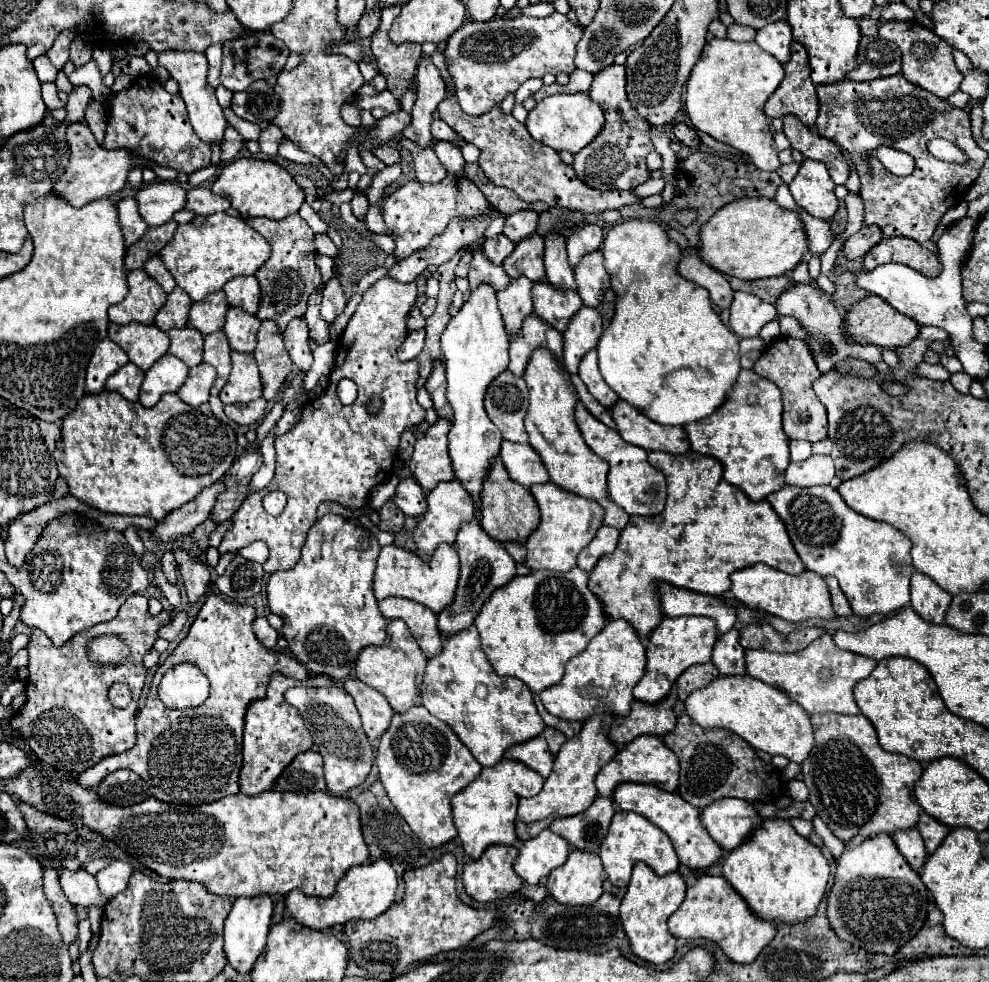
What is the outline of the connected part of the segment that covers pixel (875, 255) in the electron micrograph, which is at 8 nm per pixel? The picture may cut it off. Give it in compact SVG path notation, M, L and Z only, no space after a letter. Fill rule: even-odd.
M886 238L880 240L868 254L864 256L864 268L874 270L880 264L898 262L906 264L924 276L932 278L938 276L942 266L938 262L938 256L926 248L922 248L918 242L912 242L910 238Z

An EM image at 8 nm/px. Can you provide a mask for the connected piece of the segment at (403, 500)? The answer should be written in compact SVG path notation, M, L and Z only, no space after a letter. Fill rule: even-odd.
M406 478L398 484L394 494L394 504L406 514L406 516L420 516L426 510L426 500L420 484L416 484L414 478Z

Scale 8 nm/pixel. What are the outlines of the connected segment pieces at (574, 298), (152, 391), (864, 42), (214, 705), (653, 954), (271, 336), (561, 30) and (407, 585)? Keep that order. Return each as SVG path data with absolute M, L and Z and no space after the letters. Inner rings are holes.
M538 282L532 286L534 314L548 322L558 332L564 332L572 314L580 310L582 300L576 290L556 290L548 282Z
M172 354L162 356L144 376L140 388L140 404L144 408L152 408L162 394L178 392L186 376L188 376L188 366L180 358Z
M862 36L858 50L858 68L852 70L846 78L864 82L894 76L900 74L900 70L902 70L902 54L894 42L888 42L880 36L876 38Z
M208 596L198 612L188 636L170 652L164 664L158 666L144 708L136 714L136 744L116 756L104 758L100 764L84 770L78 782L94 788L114 770L128 768L150 784L154 798L170 804L206 804L224 796L238 794L238 774L242 766L242 730L244 714L250 702L266 696L270 676L280 672L284 676L306 680L308 670L290 654L270 652L254 638L252 606L232 604L220 596ZM174 662L192 662L210 680L210 698L198 708L172 712L158 698L158 684L164 672Z
M638 862L632 870L632 880L626 888L626 896L620 906L620 920L626 932L626 938L630 942L632 952L650 964L664 964L674 958L676 952L676 938L668 932L668 918L678 910L686 896L686 884L684 878L678 872L656 876L650 866L644 862Z
M272 320L262 322L256 342L258 344L252 354L258 364L258 372L264 386L262 396L266 400L272 400L286 382L286 378L292 374L292 360L288 356L288 350L284 348L278 326Z
M550 14L546 18L512 18L500 16L490 22L466 22L456 30L444 50L448 72L456 84L460 108L466 114L480 116L500 104L506 94L516 92L518 86L530 78L542 78L552 72L574 72L576 44L584 28L574 26L564 14Z
M390 544L380 550L372 590L378 600L390 598L390 596L400 596L400 598L414 600L414 602L434 610L434 614L440 614L440 610L444 610L452 604L452 598L454 598L456 586L458 586L458 576L460 576L458 554L448 544L440 544L436 548L436 552L432 554L430 562L422 562L420 558L416 558L416 554Z

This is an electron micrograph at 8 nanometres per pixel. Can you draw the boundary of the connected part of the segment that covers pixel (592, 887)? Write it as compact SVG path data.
M572 850L566 864L552 870L546 888L564 906L590 906L602 894L604 868L598 854Z

